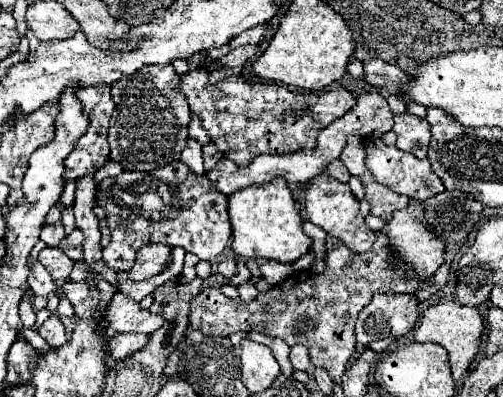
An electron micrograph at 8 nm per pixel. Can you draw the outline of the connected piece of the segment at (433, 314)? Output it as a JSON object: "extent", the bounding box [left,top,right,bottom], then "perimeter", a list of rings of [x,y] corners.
{"extent":[415,301,483,381],"perimeter":[[[447,301],[447,303],[439,303],[439,305],[433,305],[429,307],[421,321],[419,321],[419,327],[415,331],[415,341],[417,343],[437,343],[441,345],[447,353],[449,353],[449,363],[451,363],[451,373],[453,373],[453,379],[459,381],[465,371],[469,369],[473,357],[477,355],[479,351],[479,339],[483,335],[483,319],[479,315],[479,311],[475,307],[461,307],[459,303],[455,301]]]}

